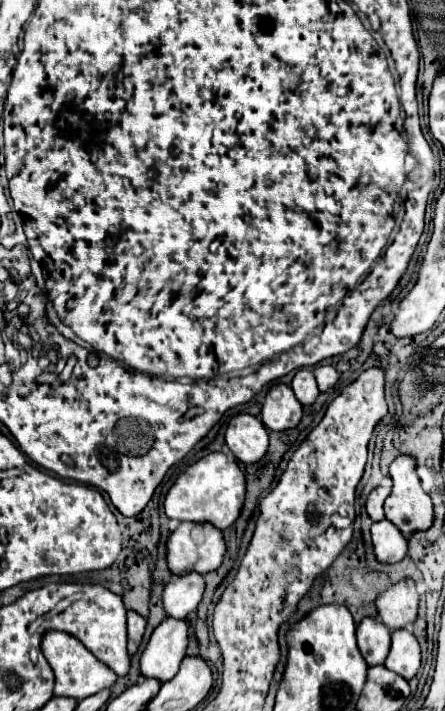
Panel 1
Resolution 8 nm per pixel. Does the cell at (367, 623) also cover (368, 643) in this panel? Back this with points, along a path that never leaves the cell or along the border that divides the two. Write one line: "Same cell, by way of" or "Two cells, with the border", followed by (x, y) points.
Same cell, by way of (372, 634)

